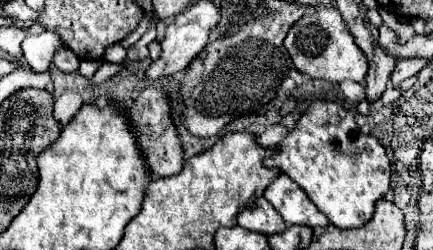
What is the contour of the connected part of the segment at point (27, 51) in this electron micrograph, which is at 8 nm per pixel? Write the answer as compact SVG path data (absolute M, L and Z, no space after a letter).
M46 30L38 36L28 36L22 42L22 54L26 64L30 66L32 72L46 72L52 64L52 56L54 52L60 48L60 36L56 36L56 32Z

